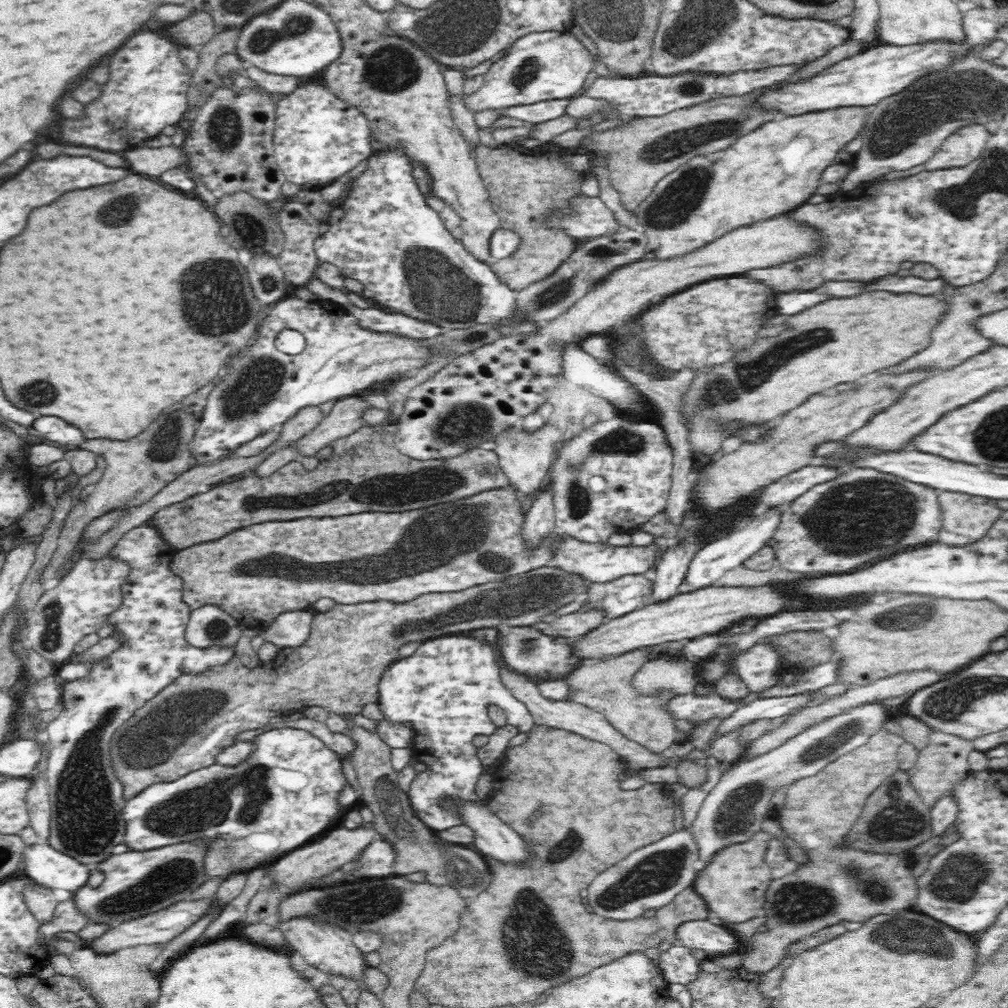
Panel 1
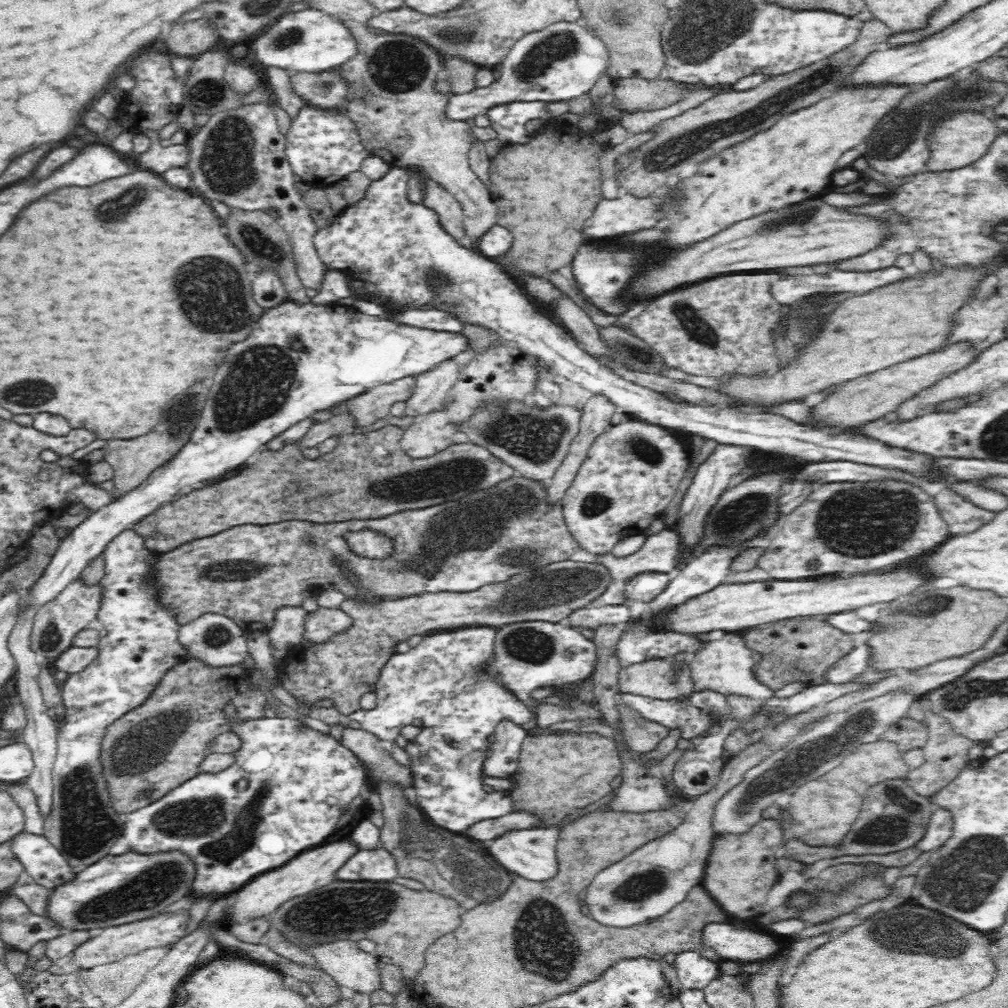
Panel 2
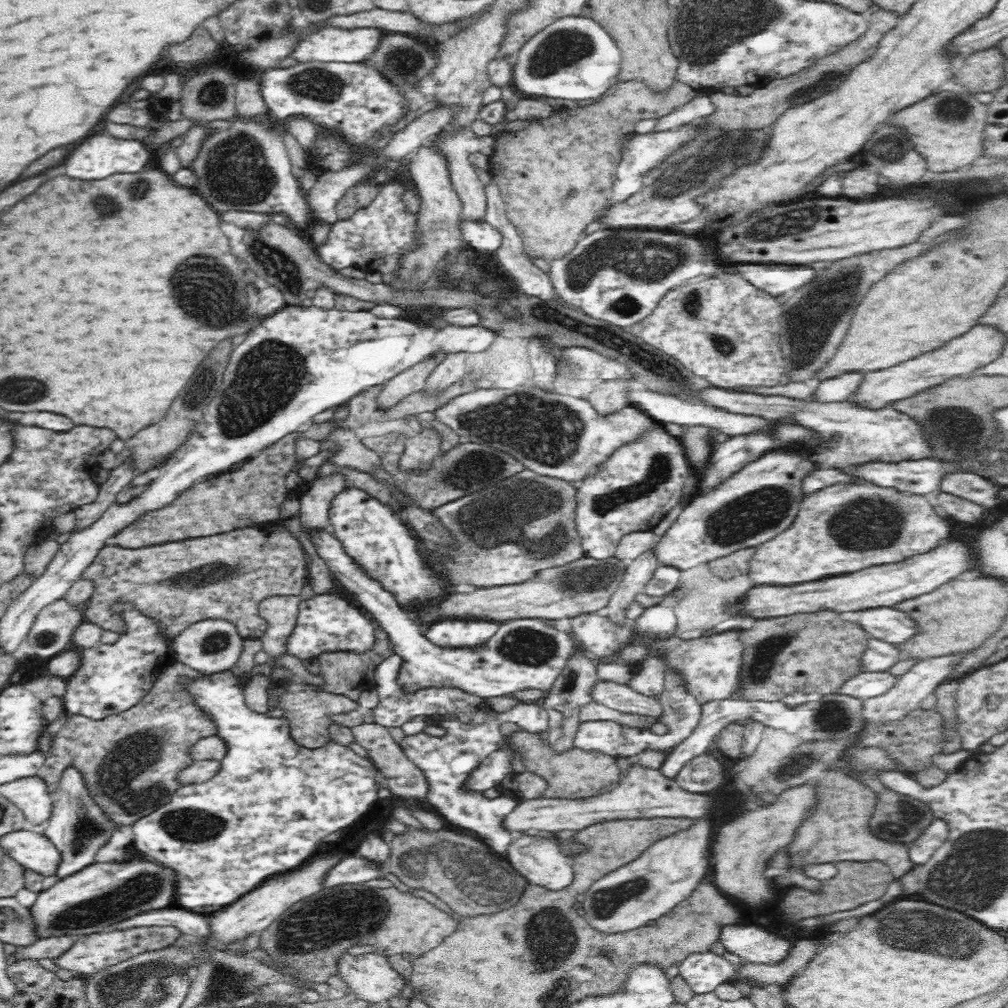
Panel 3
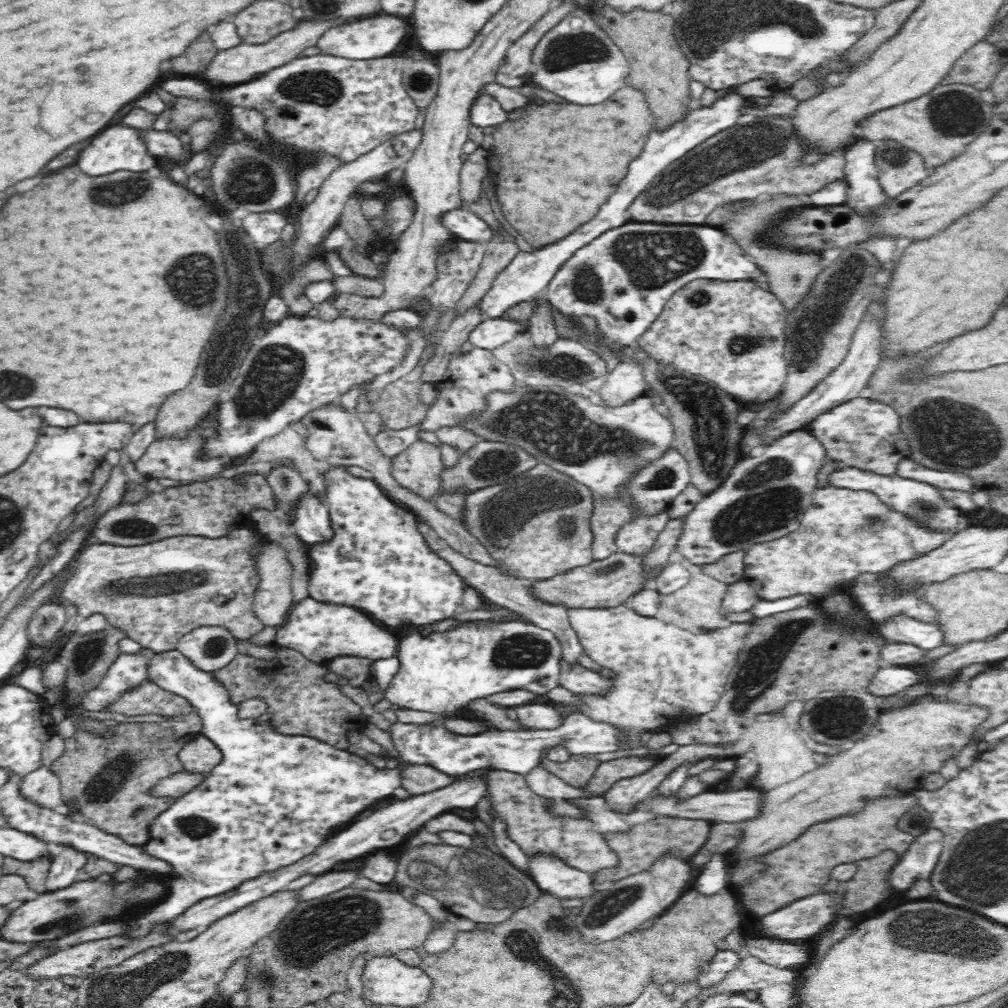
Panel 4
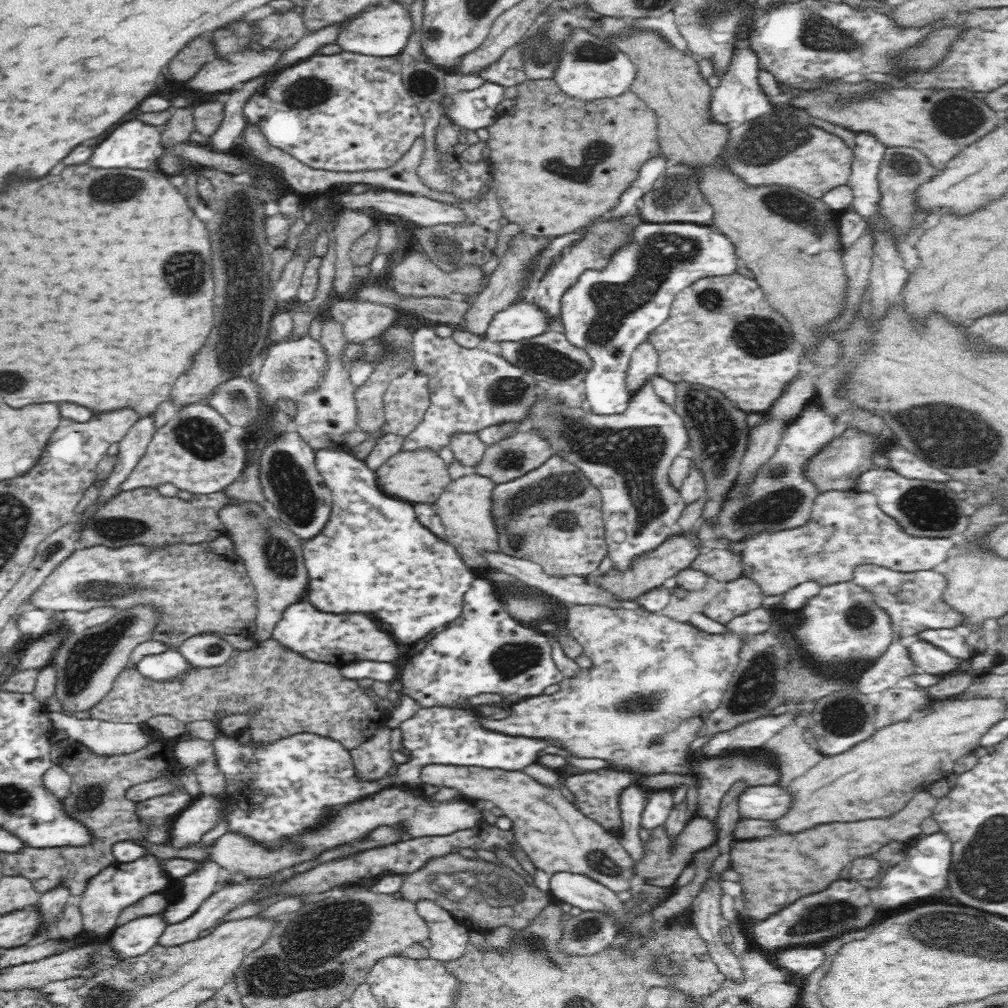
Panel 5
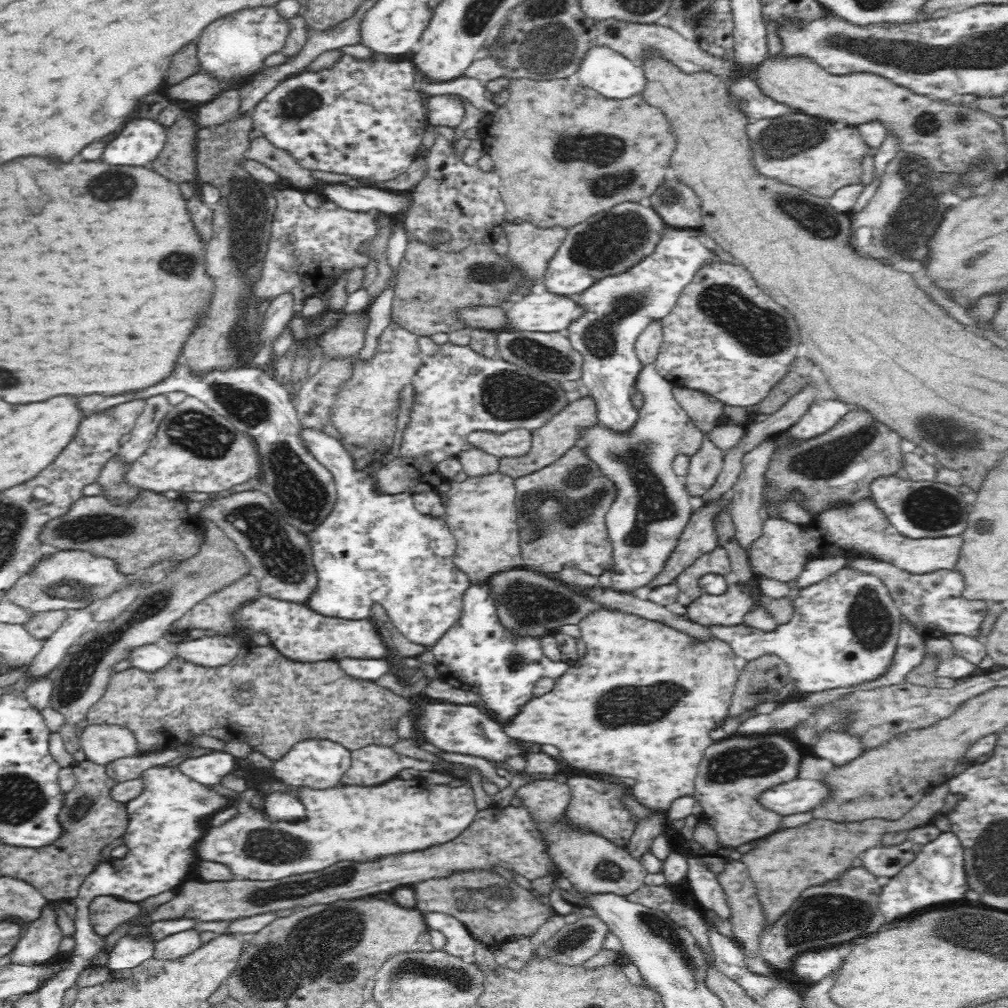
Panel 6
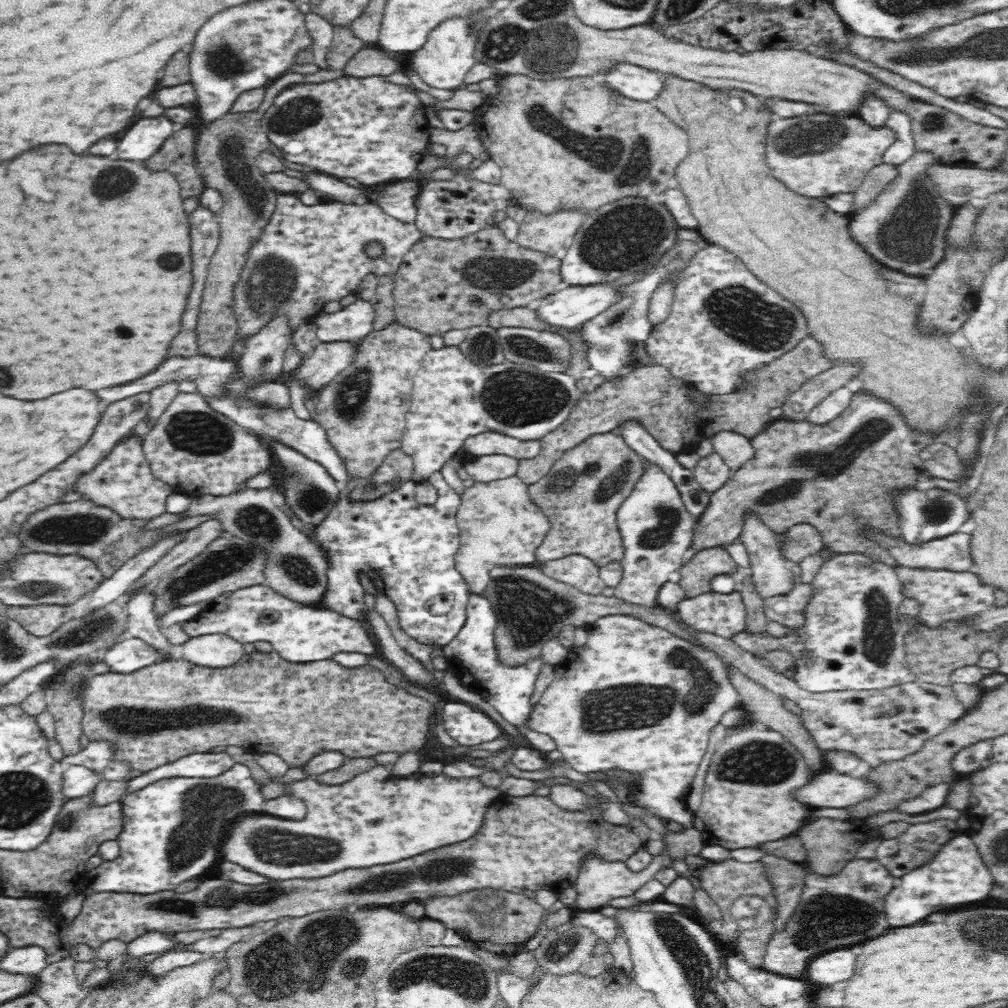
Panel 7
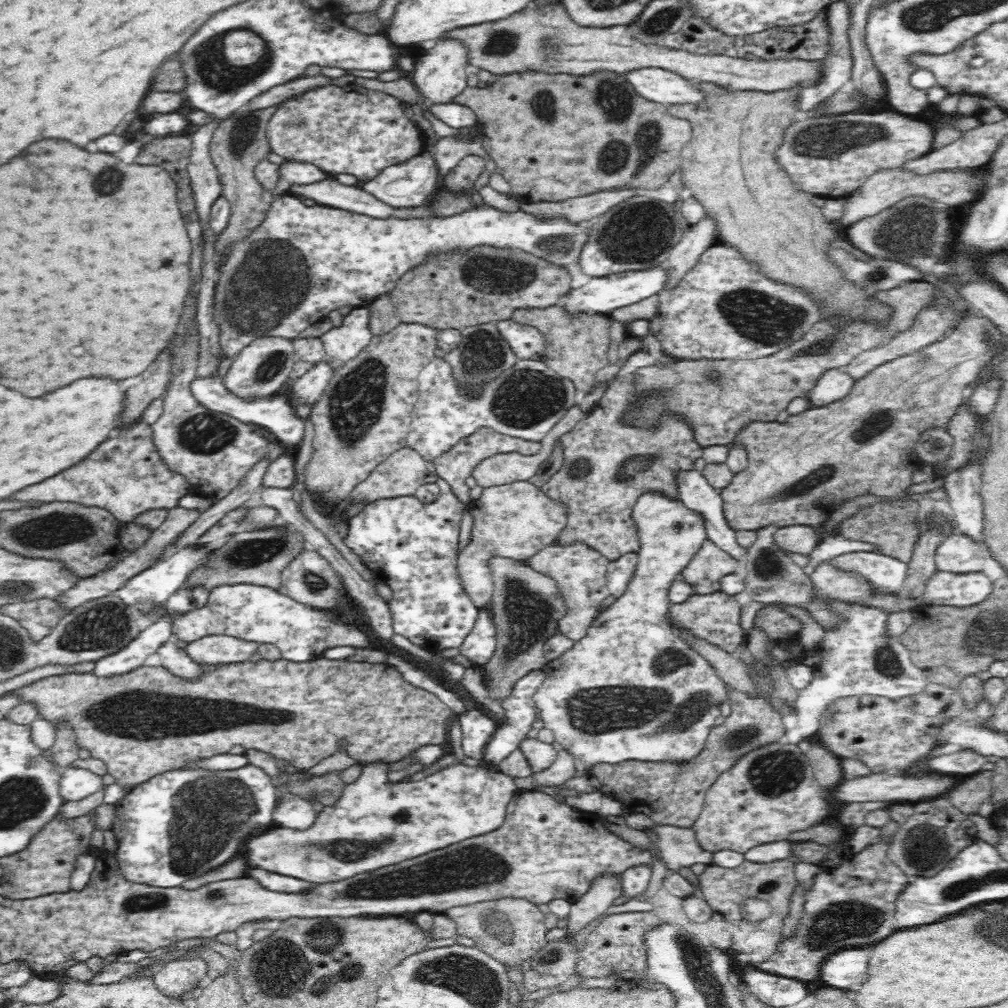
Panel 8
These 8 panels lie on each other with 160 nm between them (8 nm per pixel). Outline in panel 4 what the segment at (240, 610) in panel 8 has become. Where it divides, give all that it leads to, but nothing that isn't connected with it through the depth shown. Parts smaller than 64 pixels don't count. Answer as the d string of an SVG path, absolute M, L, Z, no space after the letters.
M310 597L297 602L292 607L288 622L276 631L275 644L279 647L299 652L312 662L319 664L324 662L324 665L334 657L346 656L346 654L372 658L373 661L394 657L397 654L397 639L394 640L392 634L378 628L368 616L360 612L359 608L320 602Z

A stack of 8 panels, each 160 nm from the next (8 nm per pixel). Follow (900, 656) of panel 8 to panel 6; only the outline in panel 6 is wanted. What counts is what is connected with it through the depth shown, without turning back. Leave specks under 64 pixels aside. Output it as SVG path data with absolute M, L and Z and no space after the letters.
M846 566L800 590L792 605L792 618L772 632L742 623L706 627L712 637L727 642L737 656L748 661L764 653L778 655L789 666L790 680L804 694L858 685L884 676L896 650L903 616L882 580Z

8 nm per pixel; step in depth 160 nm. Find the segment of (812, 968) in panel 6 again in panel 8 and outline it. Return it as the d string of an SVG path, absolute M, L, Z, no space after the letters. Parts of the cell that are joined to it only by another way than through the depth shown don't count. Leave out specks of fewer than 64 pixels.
M842 950L820 964L820 980L826 987L850 988L850 984L862 984L866 976L868 950Z

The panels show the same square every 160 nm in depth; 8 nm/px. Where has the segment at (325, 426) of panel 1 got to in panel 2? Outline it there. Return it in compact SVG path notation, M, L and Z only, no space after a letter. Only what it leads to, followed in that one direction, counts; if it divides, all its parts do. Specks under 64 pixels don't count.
M415 377L396 379L394 382L382 384L368 389L352 399L344 401L346 415L354 420L351 430L360 430L378 419L387 419L391 416L390 408L398 401L406 401L414 390Z

